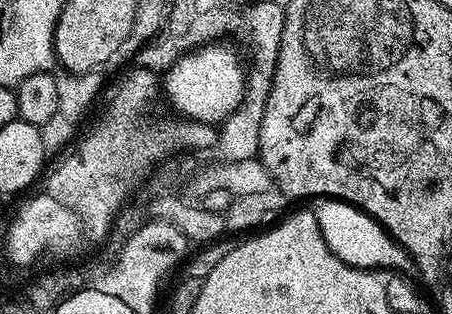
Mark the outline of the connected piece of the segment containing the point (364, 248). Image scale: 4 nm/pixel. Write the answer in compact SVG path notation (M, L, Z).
M317 197L313 204L312 211L321 233L324 234L324 240L342 261L348 262L354 268L393 270L404 274L411 273L415 269L414 261L406 249L399 246L374 217L360 211L353 204L334 197Z

